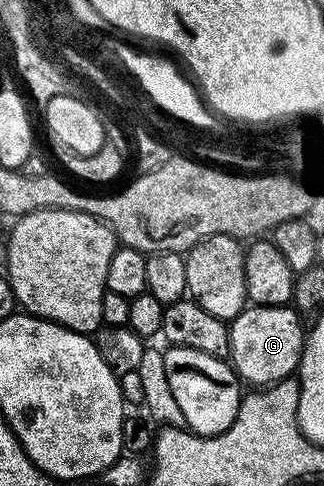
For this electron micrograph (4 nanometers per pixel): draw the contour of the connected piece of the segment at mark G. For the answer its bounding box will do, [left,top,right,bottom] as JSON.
[228,304,306,387]

